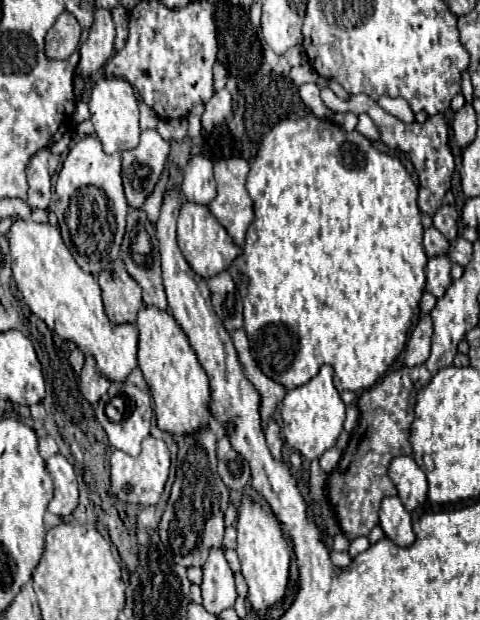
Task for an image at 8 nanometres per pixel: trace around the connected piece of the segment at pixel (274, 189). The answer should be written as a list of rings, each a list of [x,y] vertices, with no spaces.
[[[305,116],[297,120],[281,120],[271,128],[271,132],[261,140],[259,152],[251,162],[251,172],[247,176],[247,192],[253,198],[255,220],[247,230],[247,242],[243,246],[243,254],[233,262],[229,274],[239,284],[245,306],[245,332],[249,338],[251,354],[259,368],[275,382],[283,384],[287,390],[293,390],[305,382],[309,382],[323,364],[331,364],[335,370],[335,388],[339,392],[353,390],[361,392],[371,388],[397,360],[407,342],[407,328],[411,328],[413,318],[417,316],[419,300],[425,288],[425,264],[427,254],[423,252],[423,226],[421,226],[421,210],[417,206],[417,184],[411,174],[405,170],[399,158],[379,152],[371,146],[371,142],[361,136],[357,130],[345,132],[331,120],[321,120],[315,116]]]

